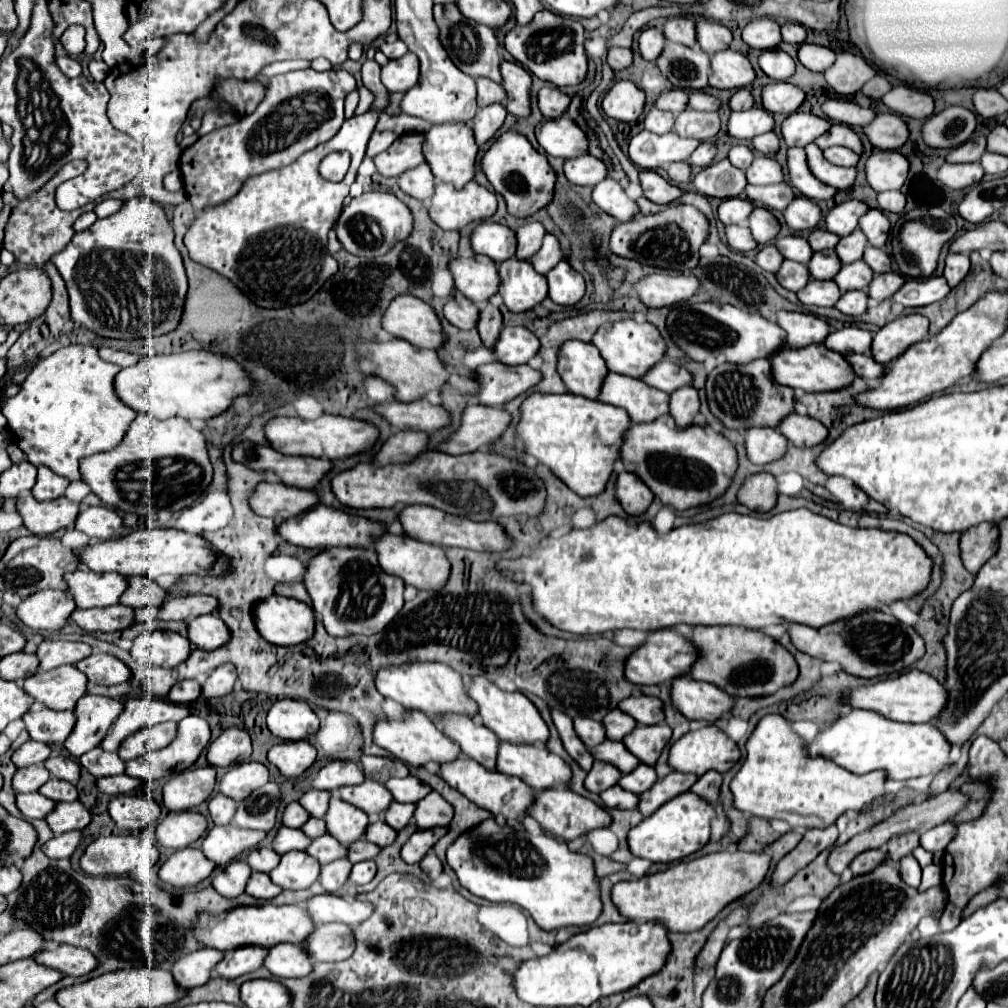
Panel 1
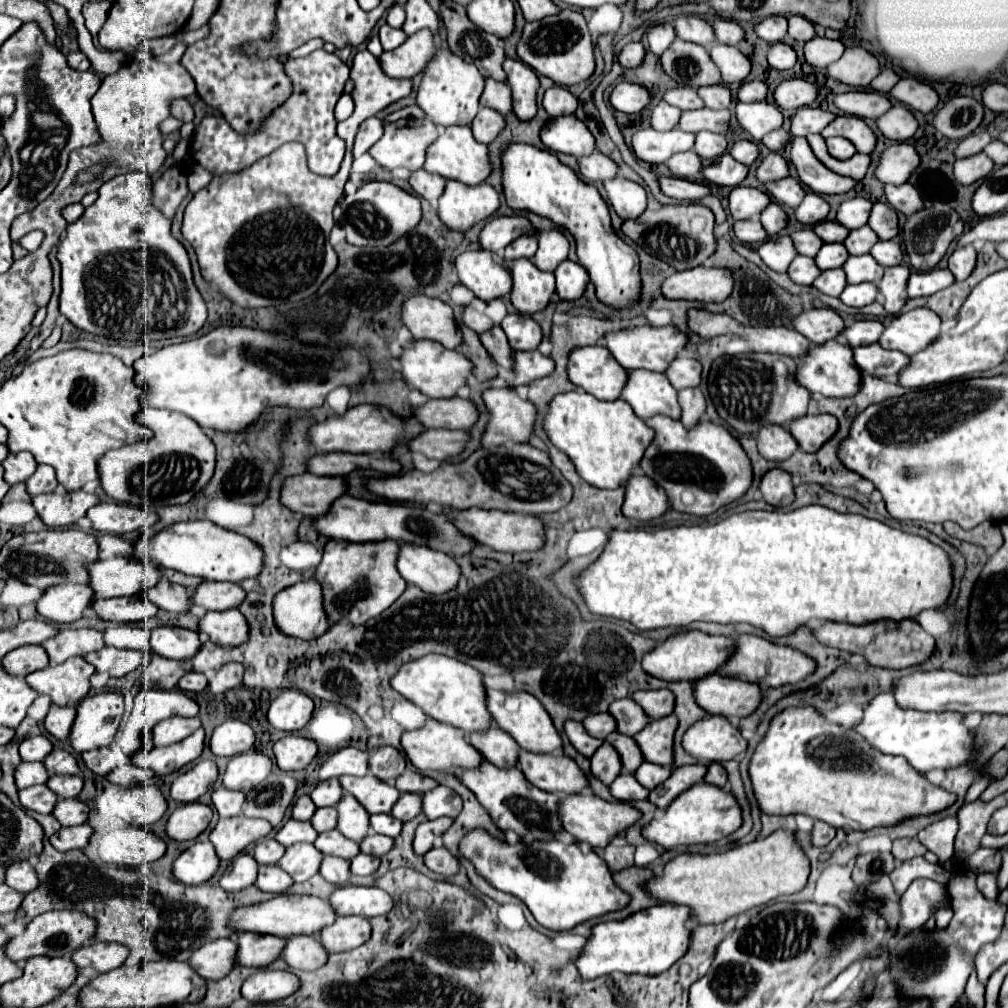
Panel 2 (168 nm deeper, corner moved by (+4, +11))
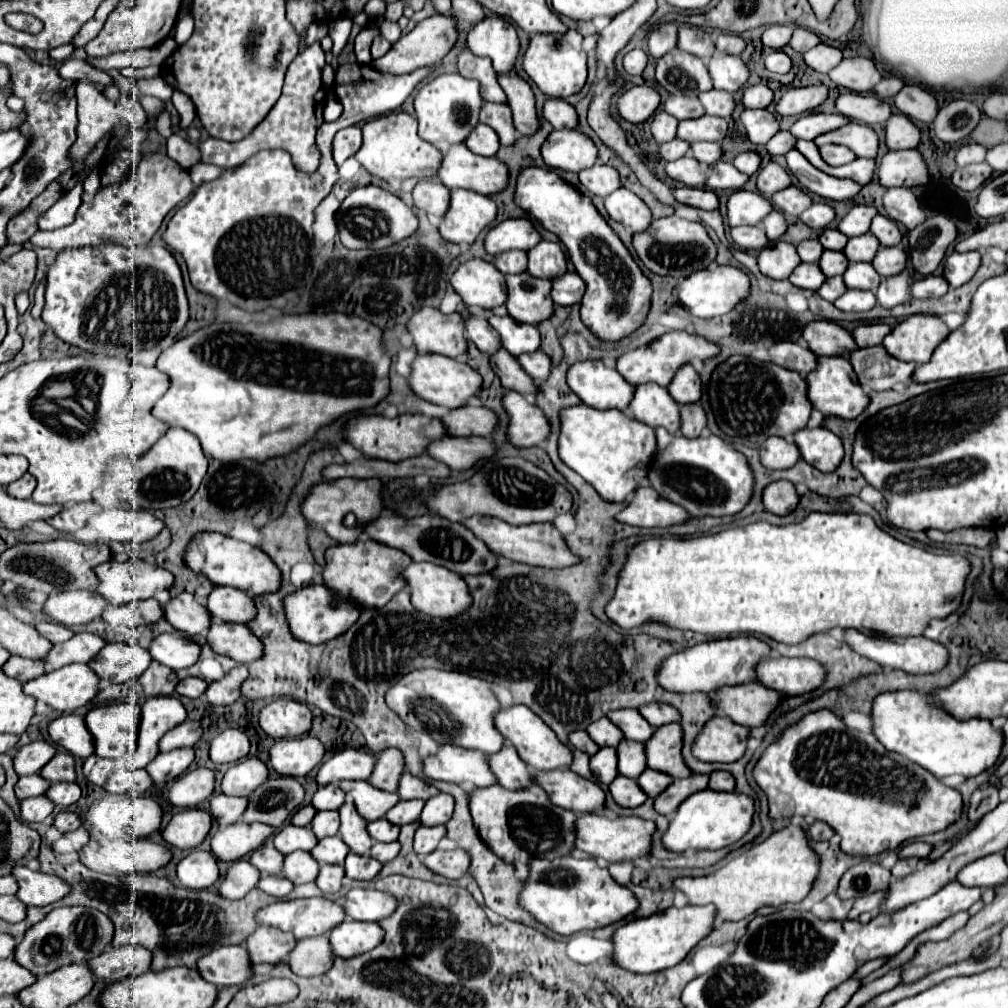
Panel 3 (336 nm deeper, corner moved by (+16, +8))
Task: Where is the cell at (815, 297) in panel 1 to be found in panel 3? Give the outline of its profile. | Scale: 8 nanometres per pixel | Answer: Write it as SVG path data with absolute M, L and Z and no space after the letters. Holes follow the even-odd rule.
M830 277L830 279L824 283L824 287L820 287L818 295L820 295L822 299L834 303L840 295L844 295L844 291L846 291L844 279L842 279L842 277Z

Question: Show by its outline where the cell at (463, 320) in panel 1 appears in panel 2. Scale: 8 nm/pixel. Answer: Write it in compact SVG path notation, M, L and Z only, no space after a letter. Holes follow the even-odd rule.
M474 298L468 306L464 306L464 312L462 312L464 324L474 332L486 332L492 326L492 320L486 316L484 310L486 310L486 302Z

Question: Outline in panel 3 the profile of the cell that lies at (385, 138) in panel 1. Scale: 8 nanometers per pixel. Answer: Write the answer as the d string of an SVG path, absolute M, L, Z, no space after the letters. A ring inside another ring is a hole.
M358 125L342 129L332 141L332 155L336 165L342 165L348 157L356 155L362 145L362 131Z

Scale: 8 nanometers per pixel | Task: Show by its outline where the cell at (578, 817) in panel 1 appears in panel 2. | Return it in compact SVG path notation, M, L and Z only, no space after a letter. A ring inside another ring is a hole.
M570 794L558 802L558 814L562 828L570 832L576 840L584 840L590 846L606 846L612 836L620 830L626 830L640 818L640 812L626 802L606 802L594 794Z

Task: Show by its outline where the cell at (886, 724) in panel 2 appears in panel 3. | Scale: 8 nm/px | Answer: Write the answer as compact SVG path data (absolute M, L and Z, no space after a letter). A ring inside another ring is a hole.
M892 691L878 695L872 707L872 721L874 735L888 751L896 751L906 759L924 765L936 777L976 777L996 763L1004 747L1002 729L994 729L986 719L960 721L942 709L932 695L922 691Z

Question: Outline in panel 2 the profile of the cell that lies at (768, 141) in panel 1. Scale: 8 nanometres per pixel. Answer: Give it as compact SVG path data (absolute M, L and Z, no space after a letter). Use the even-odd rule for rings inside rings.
M778 128L778 130L772 130L772 132L768 132L764 138L762 138L762 144L768 148L768 150L774 150L774 152L778 152L786 142L790 142L792 140L792 136L786 132L786 130L782 130L782 128Z

